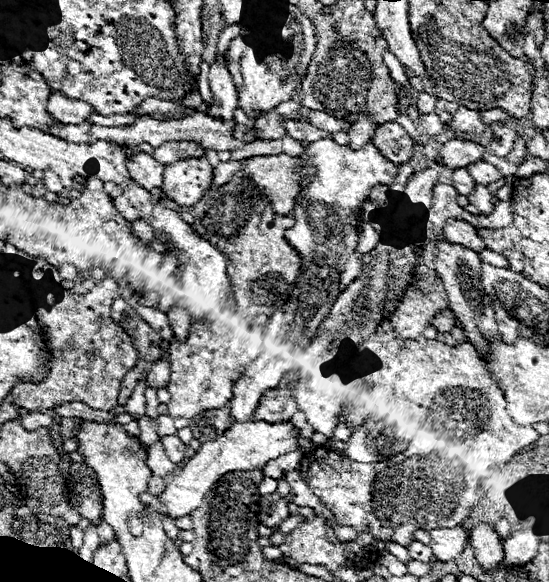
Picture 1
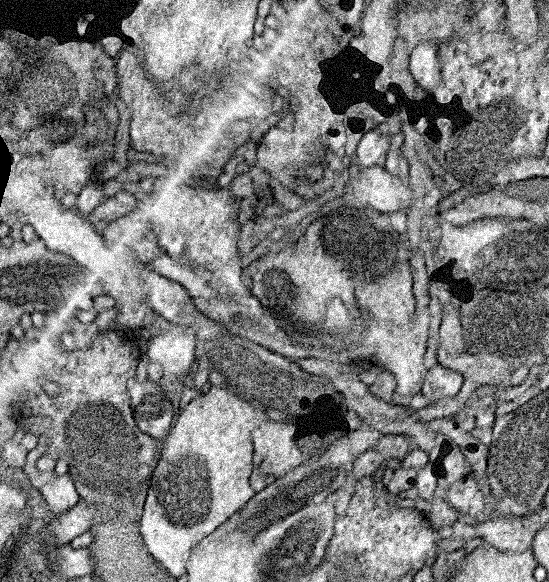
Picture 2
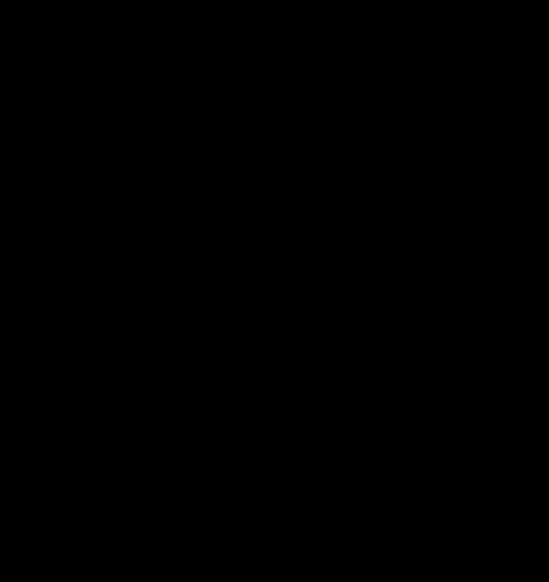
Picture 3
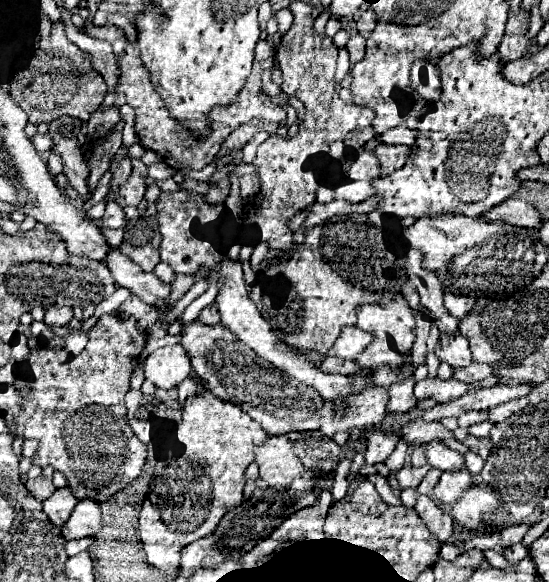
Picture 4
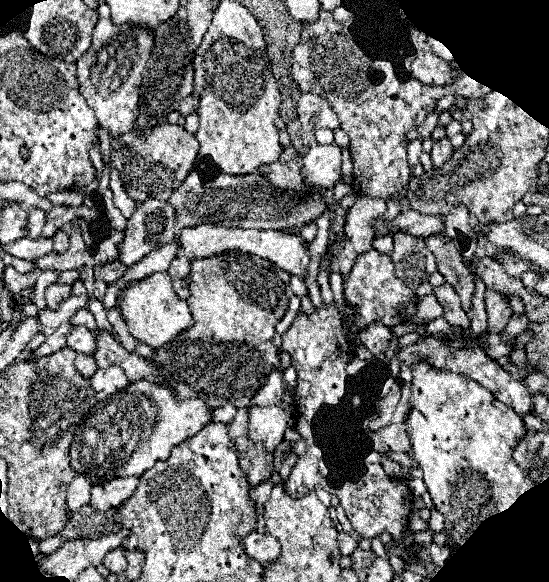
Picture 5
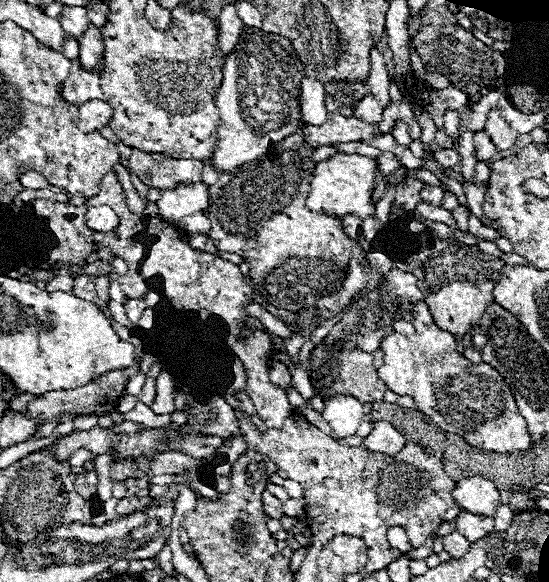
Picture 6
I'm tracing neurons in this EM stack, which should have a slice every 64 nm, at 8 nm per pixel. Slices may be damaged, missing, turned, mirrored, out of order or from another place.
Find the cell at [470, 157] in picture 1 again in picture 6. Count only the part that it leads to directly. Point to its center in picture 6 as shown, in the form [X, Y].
[504, 137]

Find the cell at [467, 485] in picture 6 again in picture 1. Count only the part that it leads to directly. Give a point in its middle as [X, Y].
[488, 546]

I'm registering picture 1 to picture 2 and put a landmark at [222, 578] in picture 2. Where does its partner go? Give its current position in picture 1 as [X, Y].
[547, 389]

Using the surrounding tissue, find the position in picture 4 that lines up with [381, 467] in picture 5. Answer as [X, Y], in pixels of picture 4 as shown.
[285, 86]

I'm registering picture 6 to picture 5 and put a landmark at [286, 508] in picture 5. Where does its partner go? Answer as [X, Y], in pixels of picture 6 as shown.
[101, 161]

